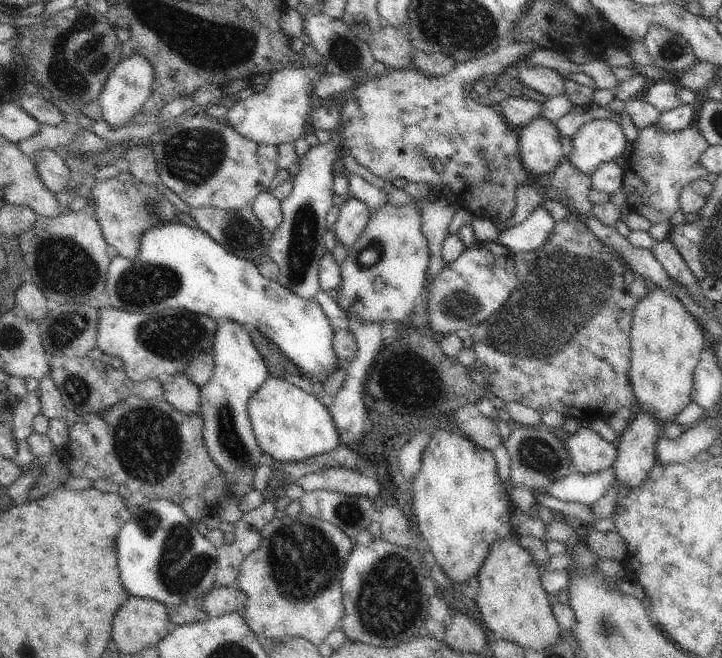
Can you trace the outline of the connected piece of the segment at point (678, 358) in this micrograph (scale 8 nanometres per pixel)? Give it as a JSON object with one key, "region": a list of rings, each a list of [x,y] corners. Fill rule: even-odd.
{"region":[[[656,287],[635,306],[630,338],[629,379],[638,409],[651,412],[661,423],[672,422],[691,401],[693,372],[704,350],[704,327],[672,291]]]}

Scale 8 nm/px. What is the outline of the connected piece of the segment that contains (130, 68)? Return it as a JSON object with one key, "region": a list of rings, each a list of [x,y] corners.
{"region":[[[138,53],[129,57],[124,57],[111,70],[107,83],[100,93],[100,106],[102,114],[110,126],[122,127],[126,122],[144,106],[148,97],[152,94],[152,83],[155,72],[153,64]]]}

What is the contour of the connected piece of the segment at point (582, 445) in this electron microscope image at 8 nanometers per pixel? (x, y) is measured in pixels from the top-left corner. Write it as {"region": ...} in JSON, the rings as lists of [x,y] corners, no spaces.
{"region":[[[580,427],[564,443],[580,474],[608,469],[617,459],[618,444],[604,440],[591,427]]]}

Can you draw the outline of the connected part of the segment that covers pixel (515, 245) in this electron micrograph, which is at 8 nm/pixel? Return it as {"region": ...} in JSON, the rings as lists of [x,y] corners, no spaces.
{"region":[[[538,207],[526,220],[511,228],[506,228],[499,242],[509,248],[513,256],[540,248],[553,231],[555,221],[550,213]]]}

